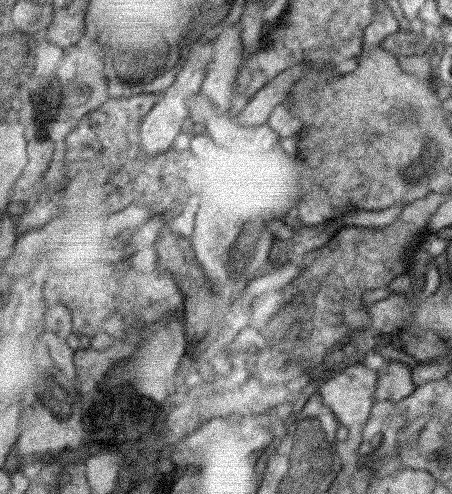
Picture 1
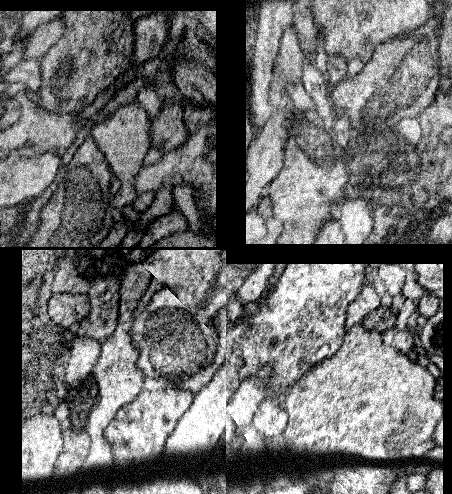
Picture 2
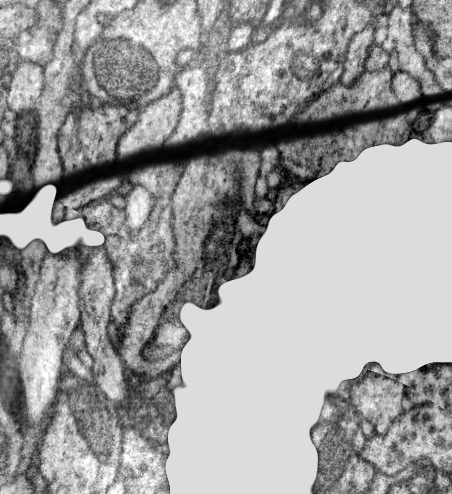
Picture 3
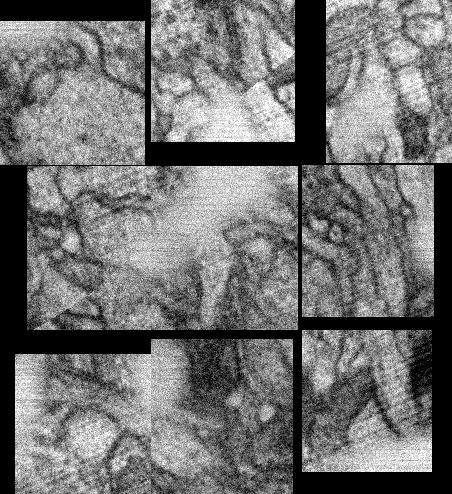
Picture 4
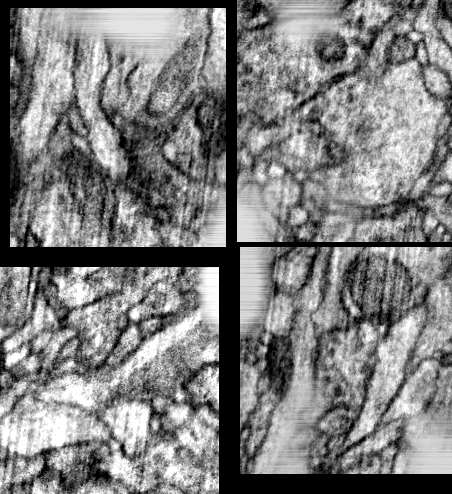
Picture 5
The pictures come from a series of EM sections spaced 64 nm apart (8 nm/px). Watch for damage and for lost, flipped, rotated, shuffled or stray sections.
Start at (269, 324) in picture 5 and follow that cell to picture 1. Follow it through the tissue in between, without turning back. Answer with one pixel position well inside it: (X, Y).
(49, 55)

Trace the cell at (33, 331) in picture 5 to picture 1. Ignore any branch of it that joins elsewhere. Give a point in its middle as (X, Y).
(250, 336)

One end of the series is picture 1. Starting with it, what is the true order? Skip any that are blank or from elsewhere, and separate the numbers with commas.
1, 2, 4, 3, 5

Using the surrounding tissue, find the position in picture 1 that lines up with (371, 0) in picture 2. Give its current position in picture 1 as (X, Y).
(118, 277)

